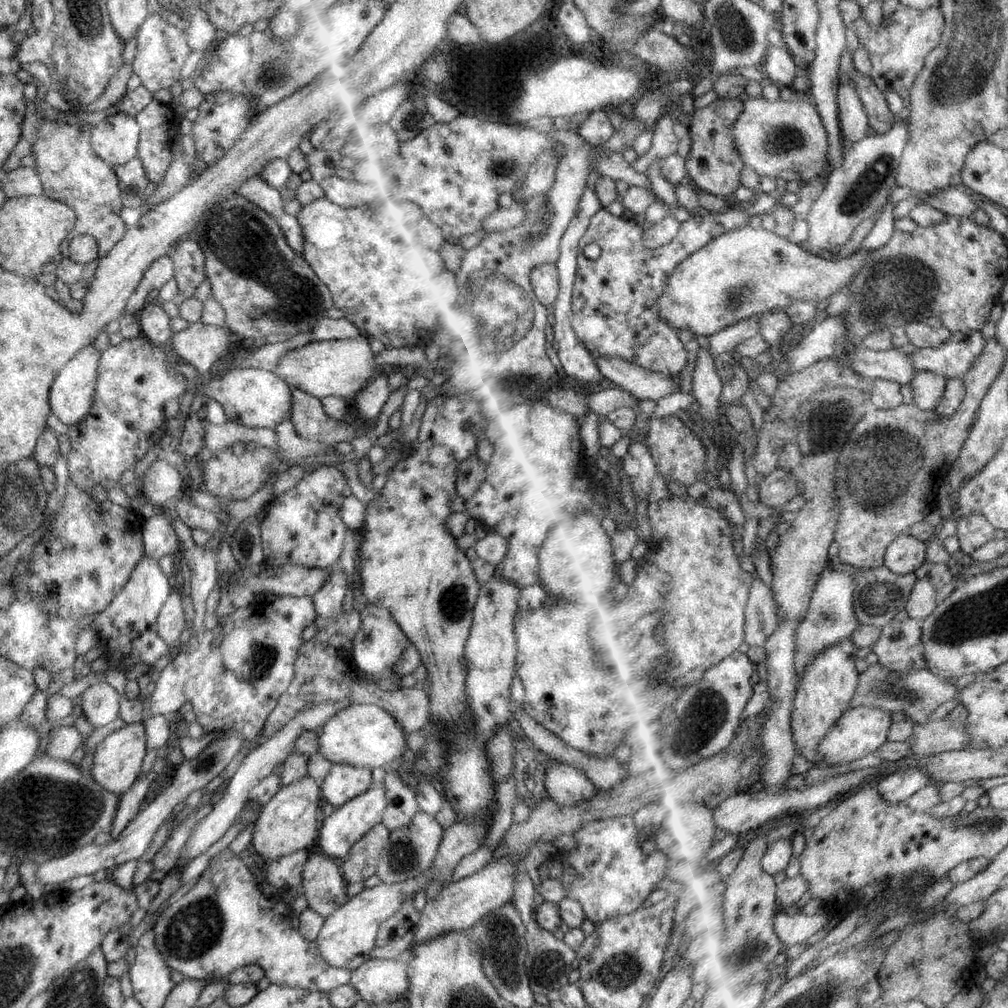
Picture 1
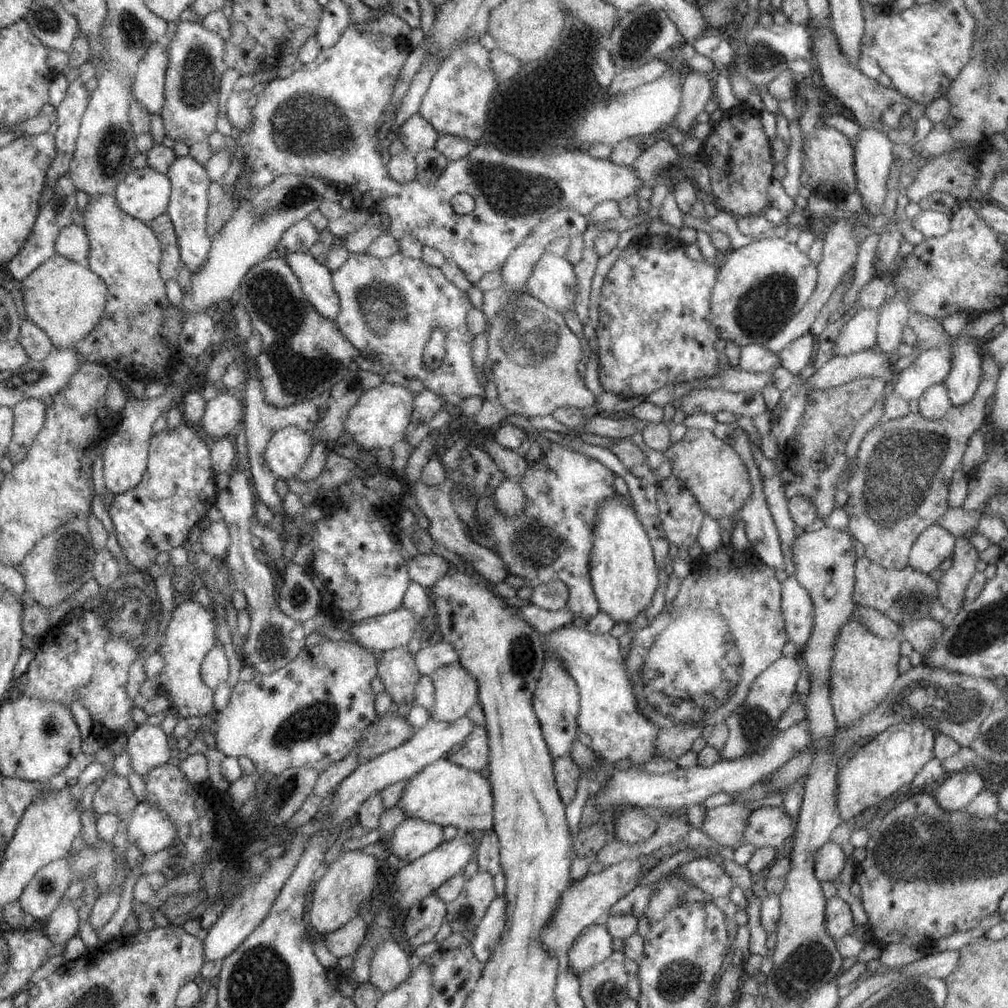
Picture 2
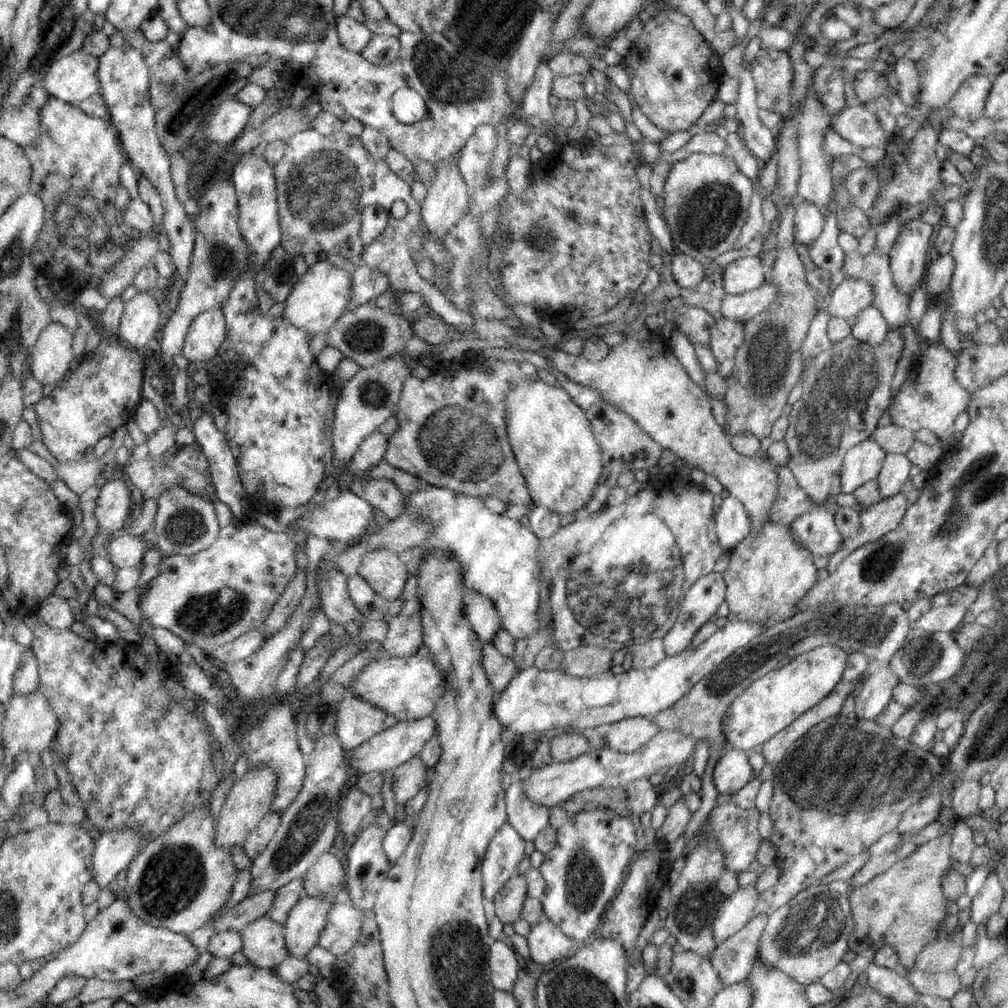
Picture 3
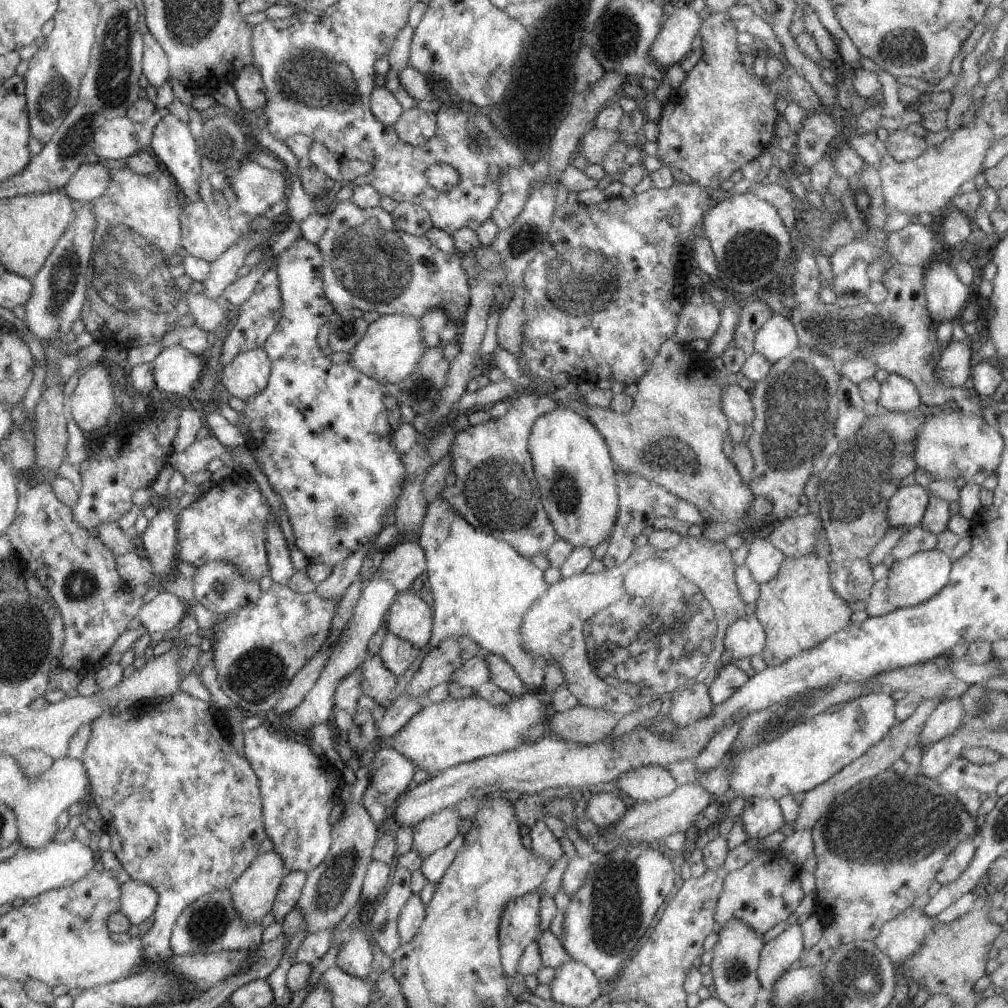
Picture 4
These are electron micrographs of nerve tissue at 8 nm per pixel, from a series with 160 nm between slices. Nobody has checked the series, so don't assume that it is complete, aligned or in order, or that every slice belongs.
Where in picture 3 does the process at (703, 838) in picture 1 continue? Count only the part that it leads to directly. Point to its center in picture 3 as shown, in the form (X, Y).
(628, 735)

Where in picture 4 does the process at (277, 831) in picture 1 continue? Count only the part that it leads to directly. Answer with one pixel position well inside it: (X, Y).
(254, 894)

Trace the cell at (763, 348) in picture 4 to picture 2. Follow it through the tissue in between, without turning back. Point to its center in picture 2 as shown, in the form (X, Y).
(795, 357)

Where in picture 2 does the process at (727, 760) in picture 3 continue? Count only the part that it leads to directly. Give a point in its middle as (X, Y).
(829, 860)

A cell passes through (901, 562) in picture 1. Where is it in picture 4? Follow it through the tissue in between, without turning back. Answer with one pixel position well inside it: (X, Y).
(904, 509)

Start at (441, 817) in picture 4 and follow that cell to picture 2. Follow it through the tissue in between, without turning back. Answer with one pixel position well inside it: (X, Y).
(476, 896)

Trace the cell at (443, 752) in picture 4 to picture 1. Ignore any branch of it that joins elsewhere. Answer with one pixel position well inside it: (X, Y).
(362, 735)

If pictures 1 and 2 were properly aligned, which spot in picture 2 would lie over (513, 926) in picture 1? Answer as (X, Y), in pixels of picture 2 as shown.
(571, 966)

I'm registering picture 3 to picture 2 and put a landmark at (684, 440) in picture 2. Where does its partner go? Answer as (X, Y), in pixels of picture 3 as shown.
(627, 359)

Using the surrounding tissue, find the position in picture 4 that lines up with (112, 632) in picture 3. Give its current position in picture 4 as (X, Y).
(158, 700)

